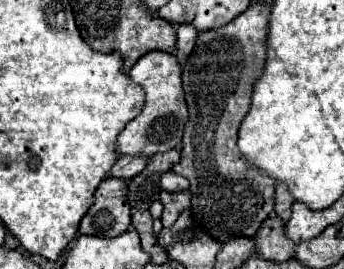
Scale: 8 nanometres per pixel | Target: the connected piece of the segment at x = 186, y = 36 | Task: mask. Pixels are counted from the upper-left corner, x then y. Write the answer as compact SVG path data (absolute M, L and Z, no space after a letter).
M179 25L177 29L177 47L175 47L175 57L179 59L179 63L185 63L189 53L195 47L197 41L197 29L193 25Z

